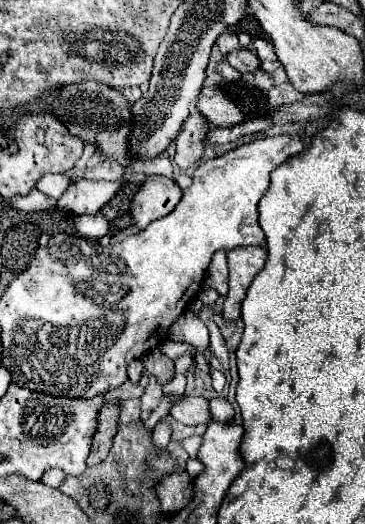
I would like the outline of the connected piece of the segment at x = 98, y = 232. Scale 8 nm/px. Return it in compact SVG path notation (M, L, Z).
M76 215L74 227L84 239L102 239L108 233L108 221L100 215Z

